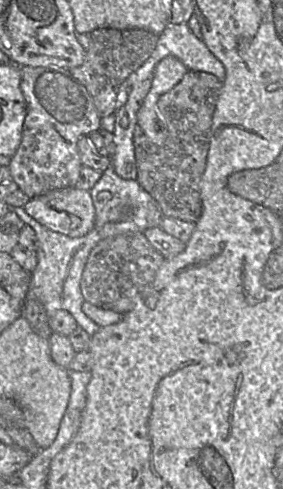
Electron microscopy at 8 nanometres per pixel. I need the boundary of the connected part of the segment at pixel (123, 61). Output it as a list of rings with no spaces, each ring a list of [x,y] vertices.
[[[99,28],[77,34],[85,51],[85,61],[70,72],[87,89],[101,118],[114,115],[120,86],[149,58],[158,39],[159,35],[143,29]]]

